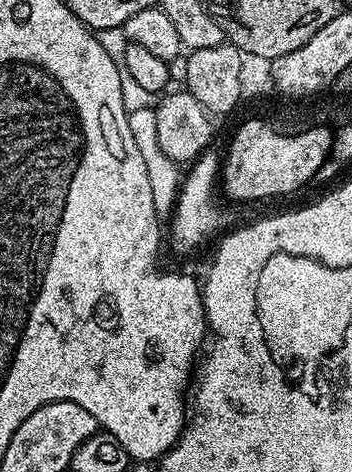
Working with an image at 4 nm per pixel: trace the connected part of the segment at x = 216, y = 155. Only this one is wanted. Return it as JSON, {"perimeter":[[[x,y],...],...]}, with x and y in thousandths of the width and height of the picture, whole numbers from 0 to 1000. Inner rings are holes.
{"perimeter":[[[599,309],[591,318],[551,337],[534,369],[523,371],[503,409],[491,447],[480,458],[480,487],[474,479],[474,525],[514,547],[531,547],[571,528],[577,517],[599,502],[619,502],[679,477],[699,477],[727,464],[730,449],[722,439],[702,432],[668,434],[636,430],[628,436],[614,419],[616,388],[625,375],[625,320]]]}

